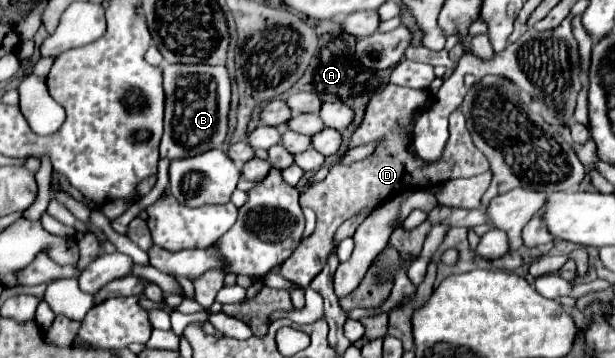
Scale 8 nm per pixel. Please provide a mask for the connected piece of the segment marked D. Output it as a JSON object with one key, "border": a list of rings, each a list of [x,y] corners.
{"border":[[[387,84],[371,96],[371,100],[367,102],[361,124],[349,138],[347,152],[357,146],[371,144],[371,142],[381,142],[381,144],[377,144],[373,154],[369,154],[365,160],[359,160],[353,164],[341,162],[347,152],[339,154],[339,160],[333,162],[327,178],[301,192],[299,202],[315,210],[317,226],[311,236],[307,236],[299,242],[297,250],[289,256],[289,260],[283,262],[283,266],[281,266],[283,278],[307,288],[309,282],[323,270],[323,266],[327,264],[327,258],[333,254],[333,250],[335,250],[333,236],[335,236],[337,228],[345,220],[357,216],[359,212],[363,212],[367,208],[381,206],[383,202],[403,194],[409,188],[425,190],[425,188],[433,188],[433,186],[437,186],[445,180],[451,180],[451,178],[471,178],[471,176],[477,176],[477,174],[489,170],[487,158],[475,148],[475,144],[471,142],[471,136],[465,130],[465,118],[463,118],[461,110],[455,110],[449,118],[449,140],[447,140],[447,146],[445,146],[441,158],[435,162],[425,162],[423,158],[417,156],[417,152],[413,148],[411,122],[413,122],[415,114],[425,112],[431,106],[433,106],[433,96],[429,94],[429,90],[413,90],[413,88],[403,88],[397,84]]]}

